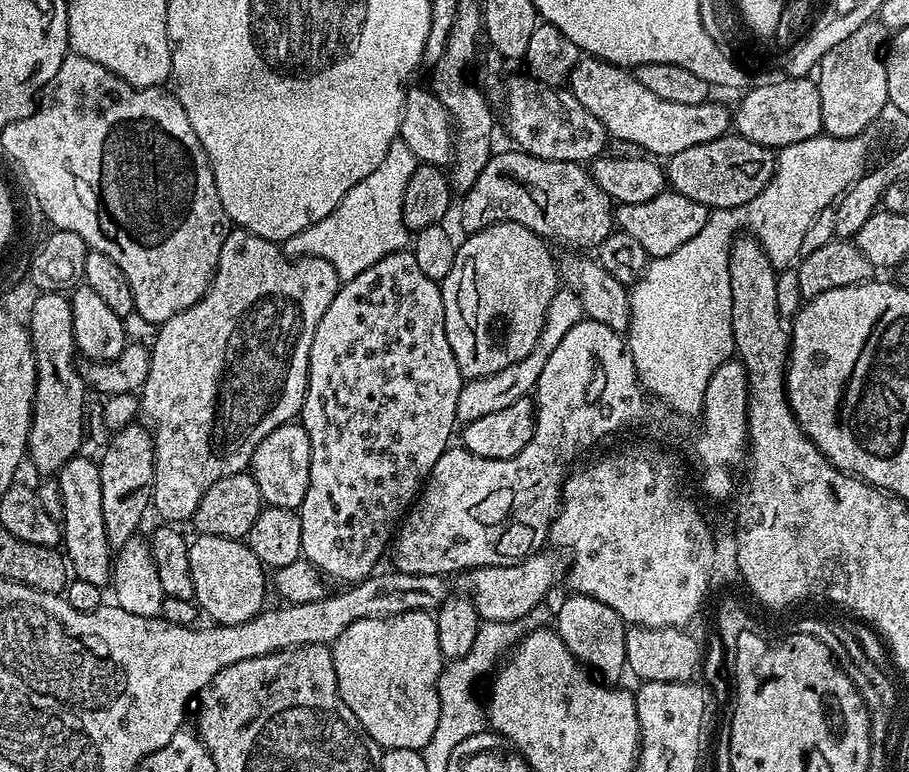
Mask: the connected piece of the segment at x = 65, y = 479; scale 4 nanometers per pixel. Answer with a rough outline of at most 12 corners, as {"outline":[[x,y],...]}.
{"outline":[[77,454],[58,473],[62,551],[73,577],[107,589],[114,549],[102,478]]}

